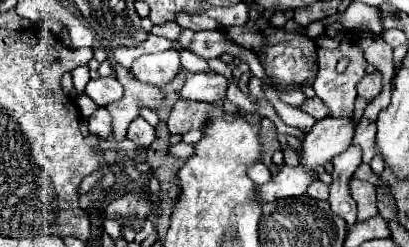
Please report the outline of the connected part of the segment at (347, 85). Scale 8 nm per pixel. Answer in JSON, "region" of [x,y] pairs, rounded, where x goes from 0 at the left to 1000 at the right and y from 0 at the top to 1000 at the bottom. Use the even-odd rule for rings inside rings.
{"region":[[[834,166],[829,198],[780,198],[775,206],[780,296],[765,328],[765,360],[780,401],[809,441],[809,474],[839,474],[863,449],[868,344],[892,304],[892,231],[873,174]],[[829,231],[853,231],[853,279],[839,296],[819,287]]]}

